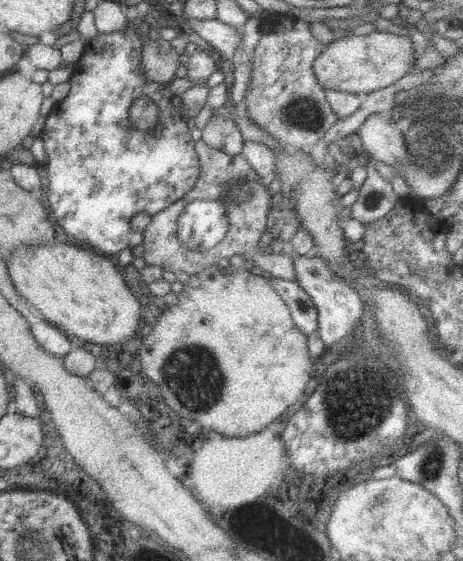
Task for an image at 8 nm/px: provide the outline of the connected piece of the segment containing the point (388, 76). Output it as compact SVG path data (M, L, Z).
M375 30L366 35L344 36L331 42L313 60L317 81L325 90L368 95L399 81L415 65L410 36L393 35Z

